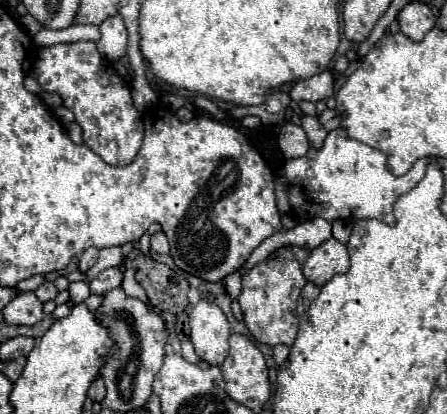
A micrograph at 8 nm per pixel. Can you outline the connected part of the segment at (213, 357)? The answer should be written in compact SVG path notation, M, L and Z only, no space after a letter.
M199 300L189 314L189 324L193 336L191 342L199 358L209 362L211 366L221 366L229 352L227 340L231 334L229 320L221 312L221 308L213 302Z

